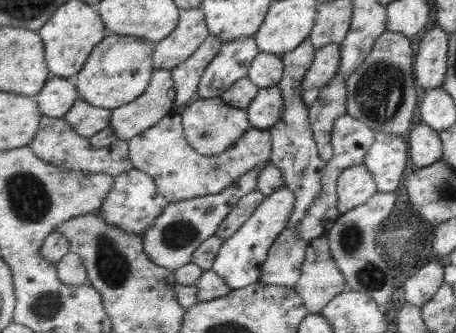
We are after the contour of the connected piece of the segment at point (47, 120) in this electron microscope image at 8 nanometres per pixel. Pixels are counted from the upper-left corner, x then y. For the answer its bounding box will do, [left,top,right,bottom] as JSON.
[29,116,134,176]

